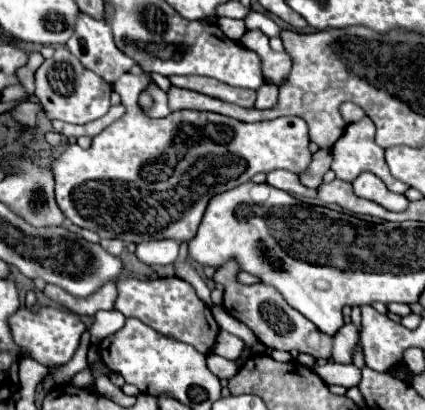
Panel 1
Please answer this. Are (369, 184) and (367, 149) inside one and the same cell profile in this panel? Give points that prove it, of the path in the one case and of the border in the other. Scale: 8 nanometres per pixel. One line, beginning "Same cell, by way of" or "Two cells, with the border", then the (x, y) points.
Two cells, with the border (351, 183), (362, 172), (368, 171), (378, 176), (388, 190), (404, 195)

